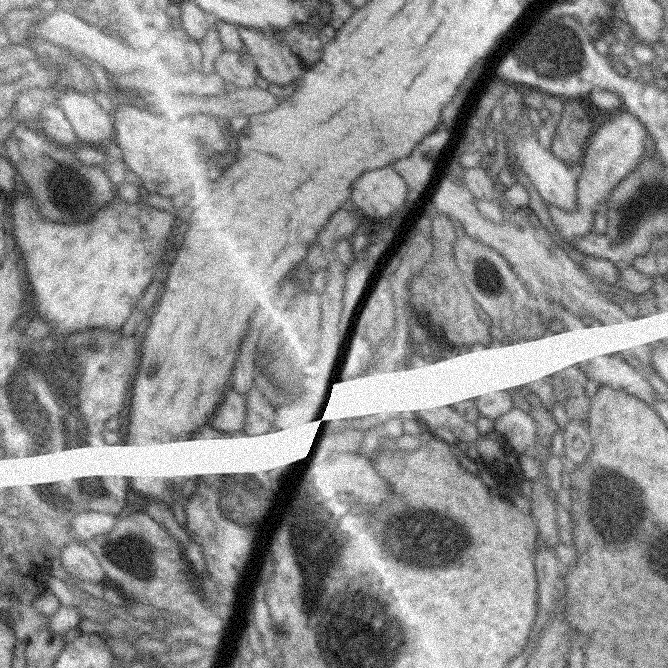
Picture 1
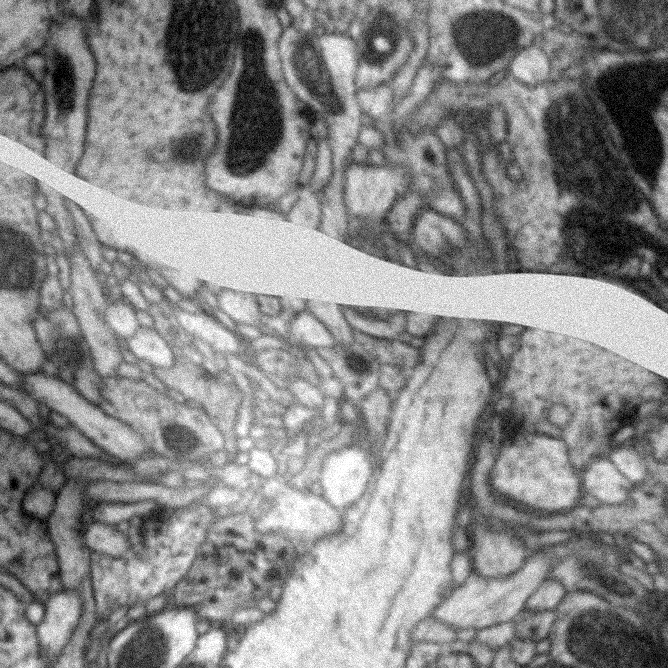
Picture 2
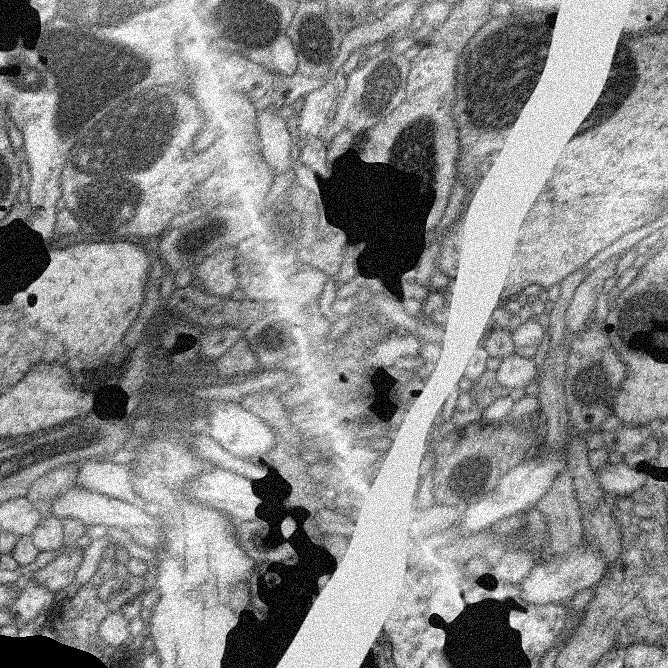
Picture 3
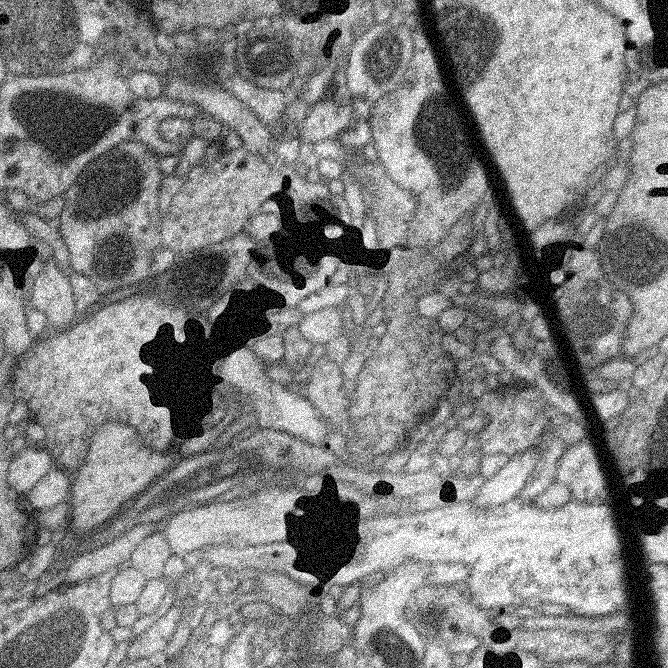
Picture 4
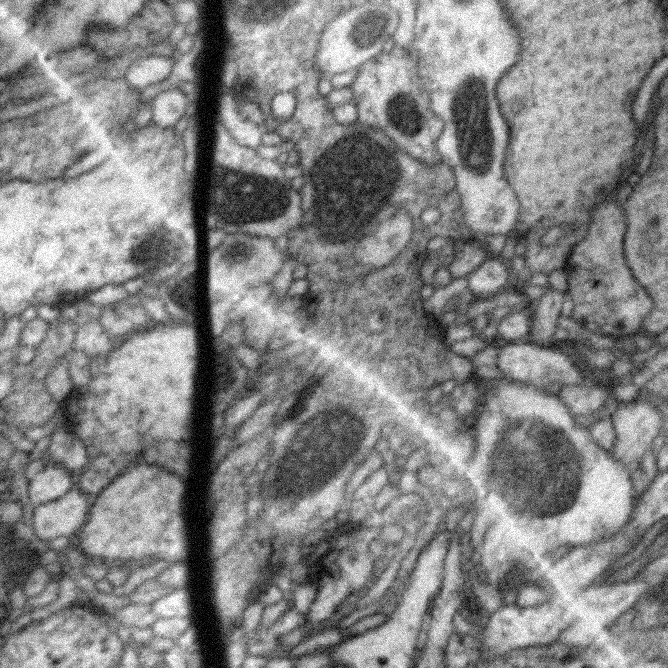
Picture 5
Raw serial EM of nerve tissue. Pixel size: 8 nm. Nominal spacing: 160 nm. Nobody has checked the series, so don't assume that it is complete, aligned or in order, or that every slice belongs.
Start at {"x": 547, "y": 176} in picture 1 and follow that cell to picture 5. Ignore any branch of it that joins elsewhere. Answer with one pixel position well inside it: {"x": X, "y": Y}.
{"x": 637, "y": 423}

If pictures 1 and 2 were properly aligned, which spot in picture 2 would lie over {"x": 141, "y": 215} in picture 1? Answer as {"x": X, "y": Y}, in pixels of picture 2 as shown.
{"x": 546, "y": 397}

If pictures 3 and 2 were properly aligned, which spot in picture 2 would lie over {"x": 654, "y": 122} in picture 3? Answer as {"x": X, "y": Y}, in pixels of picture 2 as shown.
{"x": 124, "y": 61}

